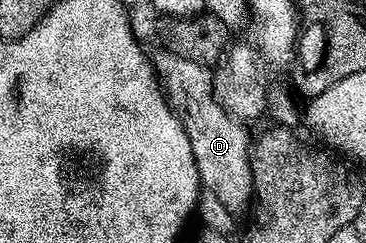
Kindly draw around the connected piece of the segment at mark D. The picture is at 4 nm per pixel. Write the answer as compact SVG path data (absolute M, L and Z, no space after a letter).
M159 49L153 55L153 66L167 104L173 108L189 137L202 186L212 191L221 200L221 205L233 213L240 213L247 206L250 208L256 189L247 131L243 128L246 126L215 98L212 72L204 64L189 61L166 49Z

